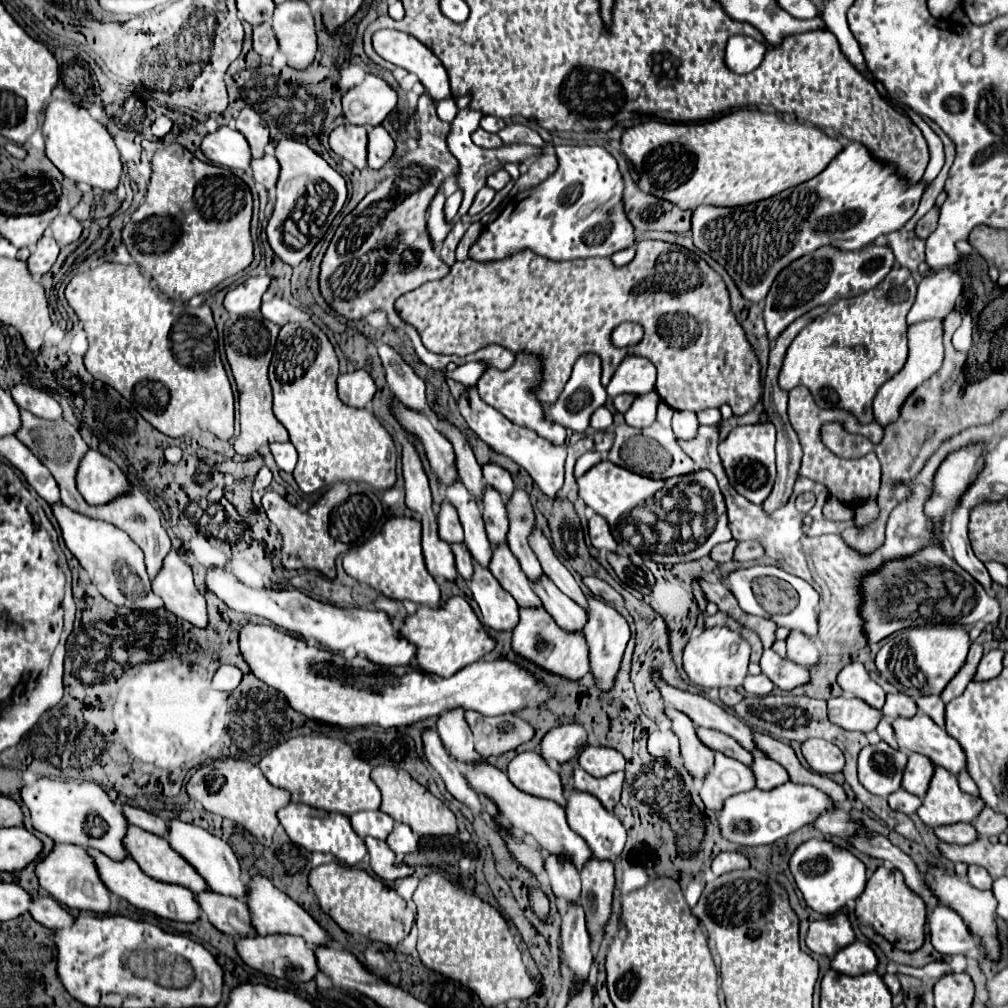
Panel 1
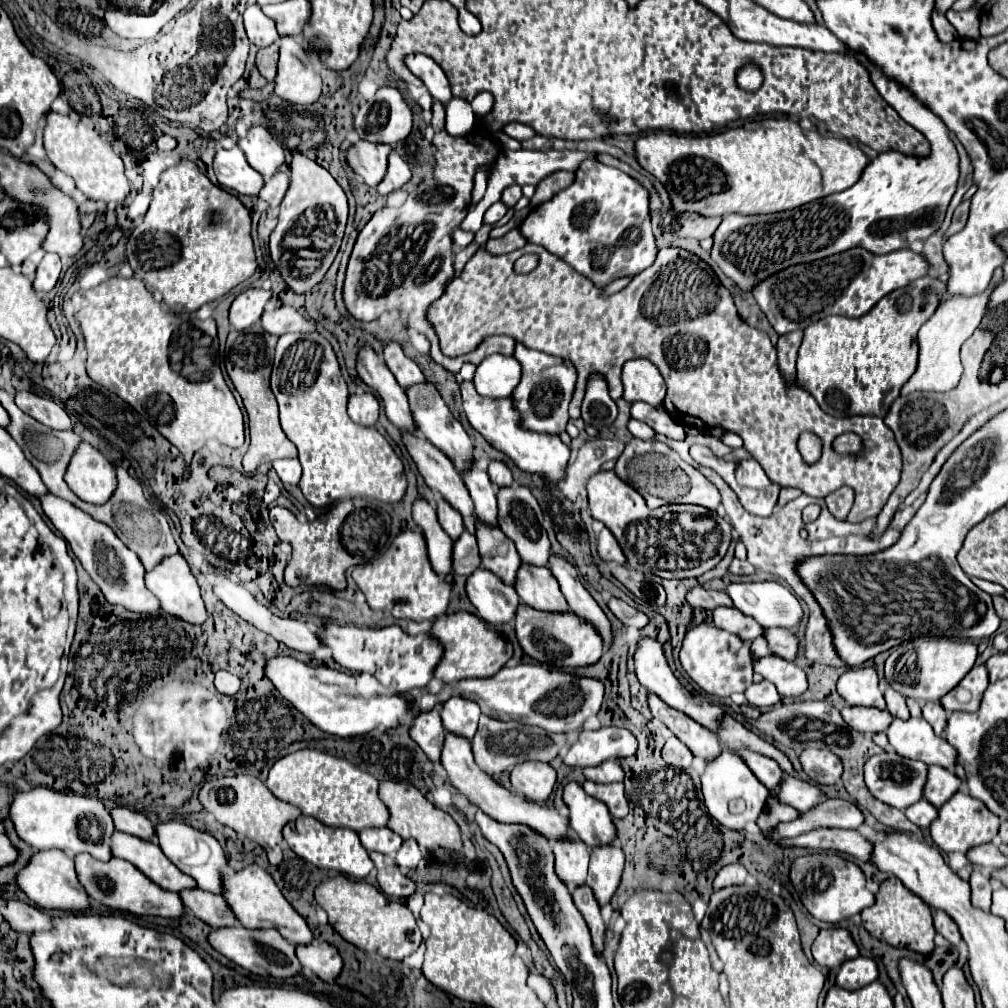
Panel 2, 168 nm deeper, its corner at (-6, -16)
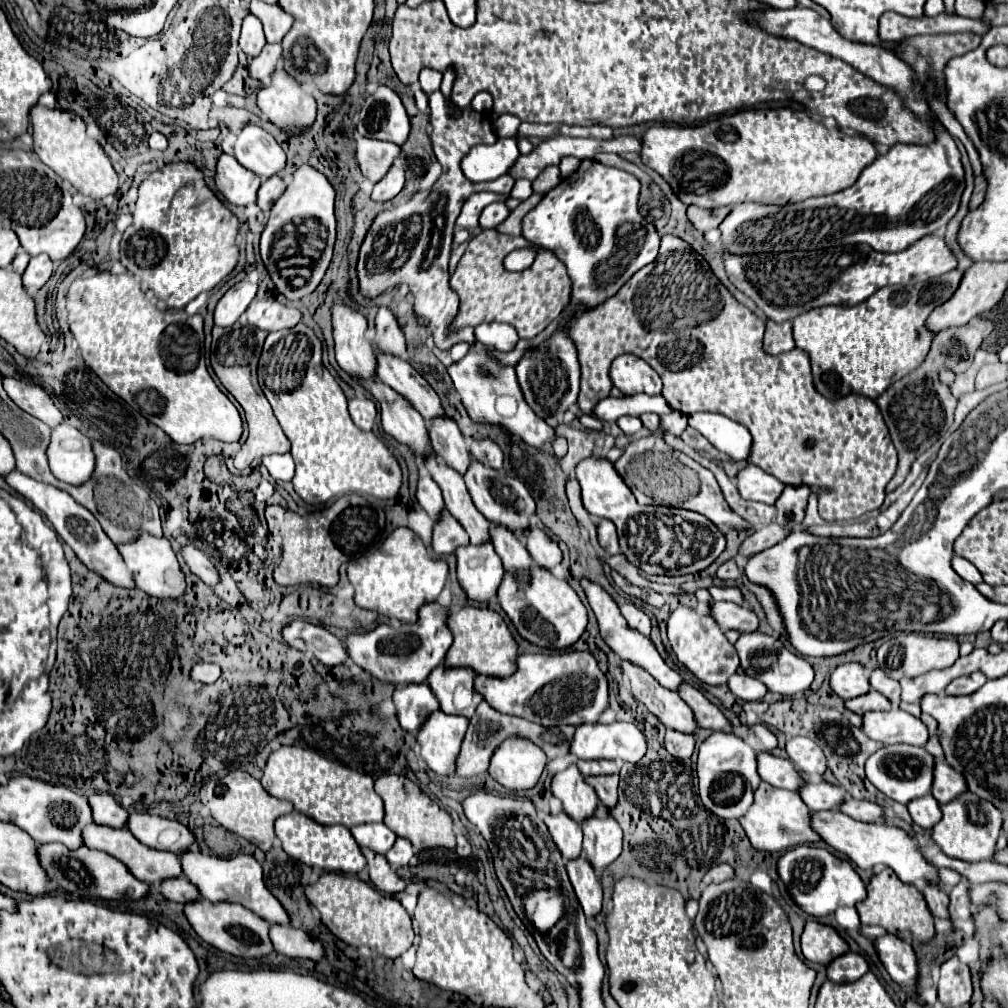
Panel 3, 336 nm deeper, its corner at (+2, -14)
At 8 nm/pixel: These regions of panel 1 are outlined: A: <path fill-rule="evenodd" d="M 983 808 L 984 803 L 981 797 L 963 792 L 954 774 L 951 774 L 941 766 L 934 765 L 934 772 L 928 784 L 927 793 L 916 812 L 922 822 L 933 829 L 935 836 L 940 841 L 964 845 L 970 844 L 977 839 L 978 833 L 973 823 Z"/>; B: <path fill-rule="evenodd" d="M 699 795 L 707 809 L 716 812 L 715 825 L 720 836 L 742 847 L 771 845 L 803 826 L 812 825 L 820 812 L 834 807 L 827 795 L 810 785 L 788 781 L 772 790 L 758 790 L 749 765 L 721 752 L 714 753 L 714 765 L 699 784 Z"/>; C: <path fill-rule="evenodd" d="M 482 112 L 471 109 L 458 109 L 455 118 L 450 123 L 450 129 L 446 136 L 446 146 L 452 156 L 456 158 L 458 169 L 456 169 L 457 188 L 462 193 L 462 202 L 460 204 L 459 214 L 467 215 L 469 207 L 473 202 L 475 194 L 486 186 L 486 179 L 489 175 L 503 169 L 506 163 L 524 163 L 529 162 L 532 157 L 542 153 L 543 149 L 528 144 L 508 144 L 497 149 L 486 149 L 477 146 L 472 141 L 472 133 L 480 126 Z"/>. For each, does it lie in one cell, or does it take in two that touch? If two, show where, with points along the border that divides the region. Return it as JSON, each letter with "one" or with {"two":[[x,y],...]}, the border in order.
{"A":{"two":[[972,824],[970,822],[955,822],[937,825],[932,828]]},"B":{"two":[[755,787],[730,795],[717,812]]},"C":"one"}

